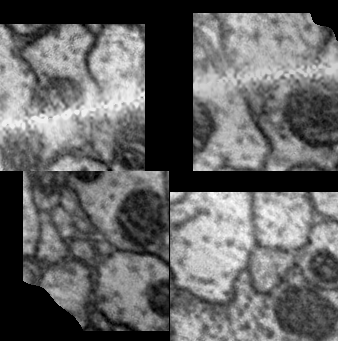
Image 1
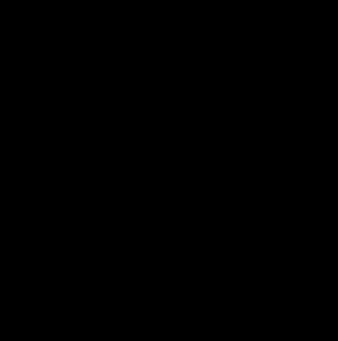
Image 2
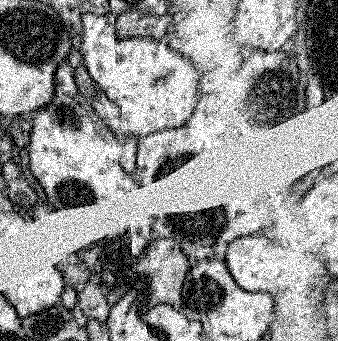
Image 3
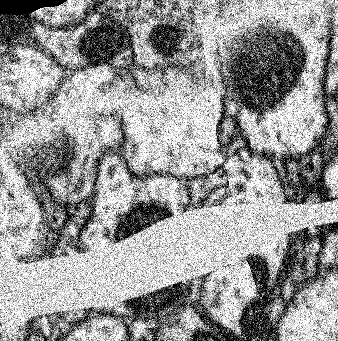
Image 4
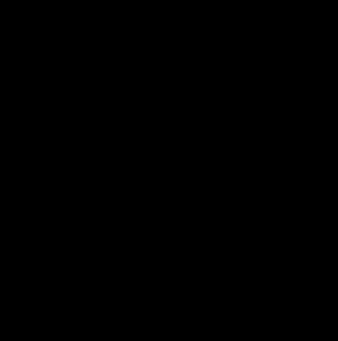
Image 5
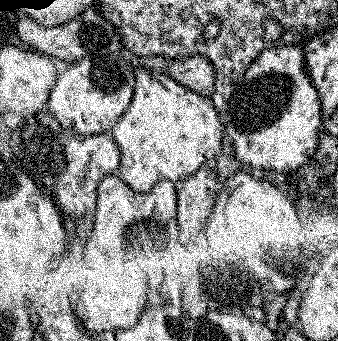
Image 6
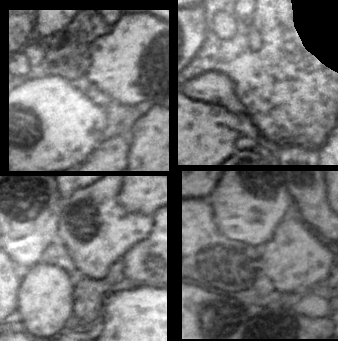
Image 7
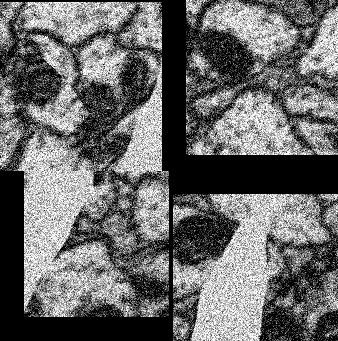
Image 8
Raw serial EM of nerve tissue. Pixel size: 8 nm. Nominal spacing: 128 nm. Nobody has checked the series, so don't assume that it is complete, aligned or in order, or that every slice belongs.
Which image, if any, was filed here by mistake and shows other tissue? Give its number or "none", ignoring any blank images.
none

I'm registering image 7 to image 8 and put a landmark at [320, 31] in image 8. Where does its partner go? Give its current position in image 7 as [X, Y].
[70, 89]

